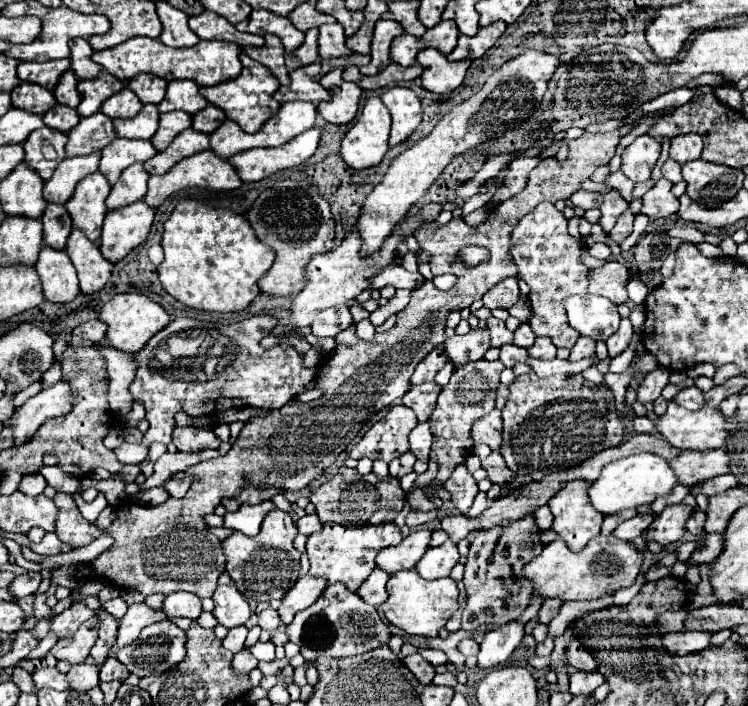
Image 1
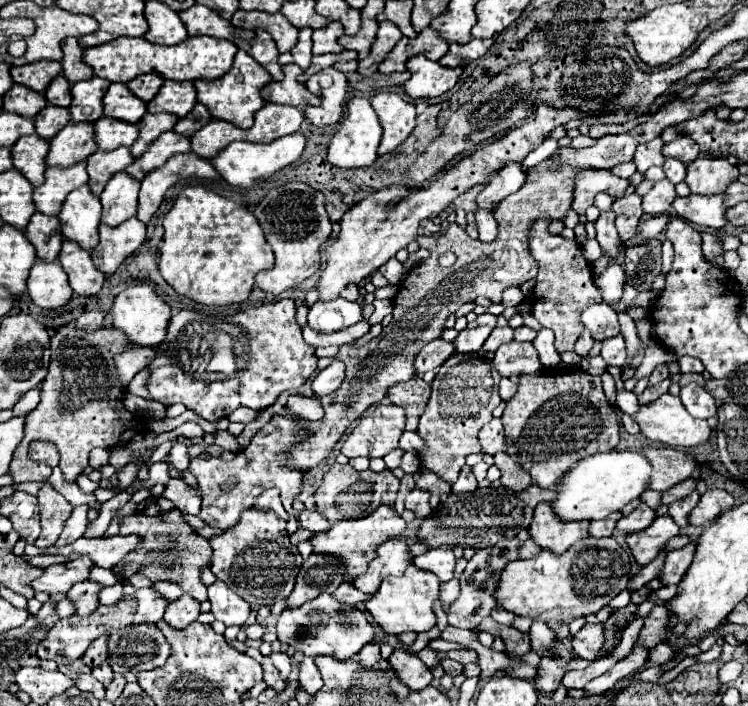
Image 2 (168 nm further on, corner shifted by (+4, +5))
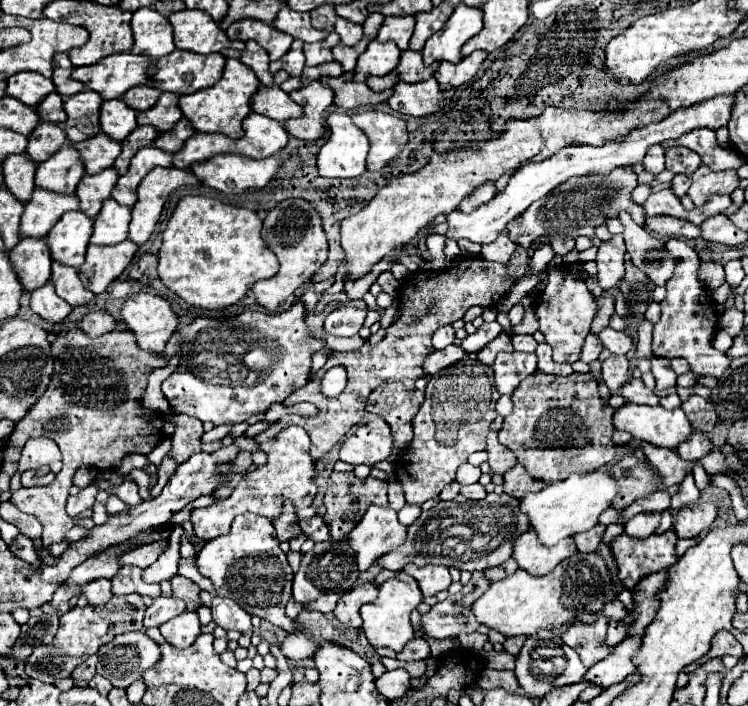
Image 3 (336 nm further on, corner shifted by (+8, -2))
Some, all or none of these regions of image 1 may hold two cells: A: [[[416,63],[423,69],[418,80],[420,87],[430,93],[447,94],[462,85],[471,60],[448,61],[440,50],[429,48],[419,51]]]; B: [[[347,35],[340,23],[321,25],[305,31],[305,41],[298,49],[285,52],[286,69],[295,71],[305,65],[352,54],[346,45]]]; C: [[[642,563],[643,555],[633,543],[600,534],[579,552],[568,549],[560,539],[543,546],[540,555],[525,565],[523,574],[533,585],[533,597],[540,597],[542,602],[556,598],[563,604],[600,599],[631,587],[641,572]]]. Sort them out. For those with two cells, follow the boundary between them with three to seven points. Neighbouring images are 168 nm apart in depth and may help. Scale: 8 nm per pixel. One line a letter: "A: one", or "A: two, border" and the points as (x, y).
A: one
B: two, border (319, 28), (317, 52), (321, 58)
C: one

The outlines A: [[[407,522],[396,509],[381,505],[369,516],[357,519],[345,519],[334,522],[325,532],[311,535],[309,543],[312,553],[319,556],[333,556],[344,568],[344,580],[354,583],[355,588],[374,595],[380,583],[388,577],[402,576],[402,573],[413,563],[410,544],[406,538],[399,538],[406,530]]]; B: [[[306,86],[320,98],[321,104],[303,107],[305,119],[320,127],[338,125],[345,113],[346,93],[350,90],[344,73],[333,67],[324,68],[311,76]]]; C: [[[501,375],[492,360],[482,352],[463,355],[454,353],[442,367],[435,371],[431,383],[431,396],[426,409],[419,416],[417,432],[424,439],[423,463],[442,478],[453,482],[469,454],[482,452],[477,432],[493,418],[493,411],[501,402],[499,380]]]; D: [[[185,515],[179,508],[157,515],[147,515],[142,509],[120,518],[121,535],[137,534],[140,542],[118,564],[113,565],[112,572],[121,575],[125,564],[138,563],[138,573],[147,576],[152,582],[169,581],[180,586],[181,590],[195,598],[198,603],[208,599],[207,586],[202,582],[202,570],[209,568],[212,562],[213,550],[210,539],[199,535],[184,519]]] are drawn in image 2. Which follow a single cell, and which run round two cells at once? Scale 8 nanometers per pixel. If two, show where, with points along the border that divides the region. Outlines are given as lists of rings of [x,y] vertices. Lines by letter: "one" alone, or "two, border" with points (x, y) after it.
A: two, border (397, 537), (385, 539), (375, 549), (375, 554), (368, 561), (365, 571), (353, 582)
B: one
C: one
D: one

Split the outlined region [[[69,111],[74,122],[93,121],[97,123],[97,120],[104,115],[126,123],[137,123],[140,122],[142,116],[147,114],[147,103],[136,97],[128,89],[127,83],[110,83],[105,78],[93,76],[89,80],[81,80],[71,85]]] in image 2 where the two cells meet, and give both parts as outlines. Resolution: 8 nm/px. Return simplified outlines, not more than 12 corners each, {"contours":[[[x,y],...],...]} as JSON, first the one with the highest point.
{"contours":[[[98,76],[73,83],[72,121],[97,123],[110,84]],[[111,83],[103,97],[103,115],[126,123],[140,122],[147,103]]]}

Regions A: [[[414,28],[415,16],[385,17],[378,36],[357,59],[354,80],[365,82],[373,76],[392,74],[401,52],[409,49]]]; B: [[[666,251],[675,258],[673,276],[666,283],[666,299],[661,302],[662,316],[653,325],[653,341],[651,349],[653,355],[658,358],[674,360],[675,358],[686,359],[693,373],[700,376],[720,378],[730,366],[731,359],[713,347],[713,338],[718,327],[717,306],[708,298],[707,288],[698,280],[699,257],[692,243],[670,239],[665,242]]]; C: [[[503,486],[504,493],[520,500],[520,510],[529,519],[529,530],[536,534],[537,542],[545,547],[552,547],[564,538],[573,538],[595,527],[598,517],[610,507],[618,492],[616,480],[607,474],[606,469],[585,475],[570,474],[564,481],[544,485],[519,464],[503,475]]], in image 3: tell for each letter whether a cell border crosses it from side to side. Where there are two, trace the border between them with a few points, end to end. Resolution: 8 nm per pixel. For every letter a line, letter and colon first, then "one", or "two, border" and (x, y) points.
A: two, border (375, 39), (381, 42), (392, 41), (401, 51)
B: one
C: two, border (544, 485), (537, 491), (526, 492), (520, 499)

